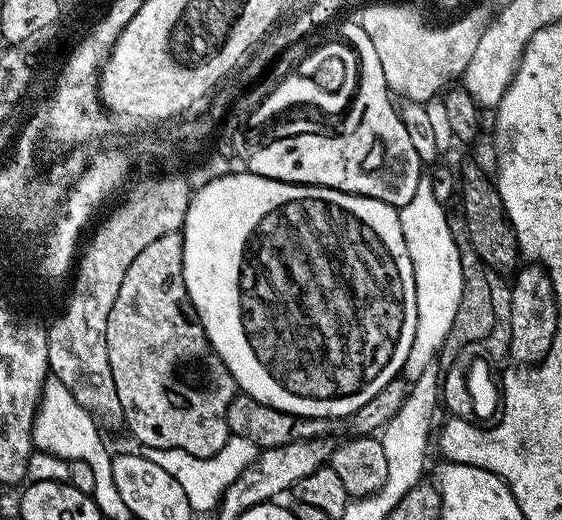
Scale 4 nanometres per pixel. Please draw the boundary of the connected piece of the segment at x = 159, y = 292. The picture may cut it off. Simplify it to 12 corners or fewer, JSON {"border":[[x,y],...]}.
{"border":[[183,233],[126,268],[106,352],[141,447],[222,452],[238,387]]}

